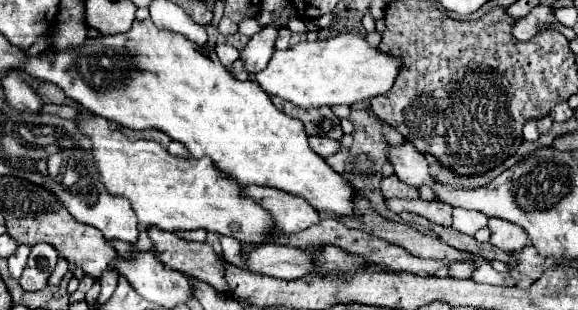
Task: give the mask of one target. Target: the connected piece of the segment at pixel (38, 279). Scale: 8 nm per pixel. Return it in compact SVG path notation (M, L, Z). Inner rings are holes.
M36 244L28 256L28 264L20 276L24 290L40 290L48 284L48 278L58 262L58 252L50 244Z

